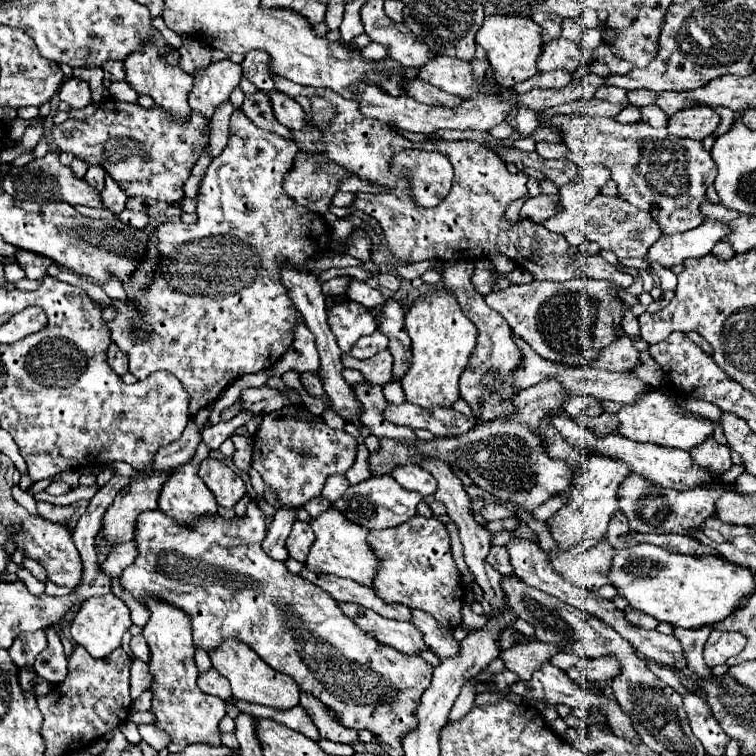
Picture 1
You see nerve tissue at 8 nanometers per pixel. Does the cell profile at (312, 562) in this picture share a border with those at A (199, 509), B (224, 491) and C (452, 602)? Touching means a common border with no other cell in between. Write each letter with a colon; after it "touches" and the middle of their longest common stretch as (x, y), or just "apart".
A: apart
B: apart
C: touches (376, 556)

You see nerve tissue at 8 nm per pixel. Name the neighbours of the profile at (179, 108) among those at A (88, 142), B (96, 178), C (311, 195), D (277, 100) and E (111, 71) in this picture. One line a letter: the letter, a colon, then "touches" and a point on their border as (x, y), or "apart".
A: touches (175, 117)
B: apart
C: apart
D: apart
E: touches (124, 70)

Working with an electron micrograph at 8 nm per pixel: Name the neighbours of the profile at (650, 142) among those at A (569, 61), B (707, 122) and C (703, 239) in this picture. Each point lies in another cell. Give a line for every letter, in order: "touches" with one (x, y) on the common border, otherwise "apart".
A: apart
B: touches (681, 136)
C: touches (685, 230)

